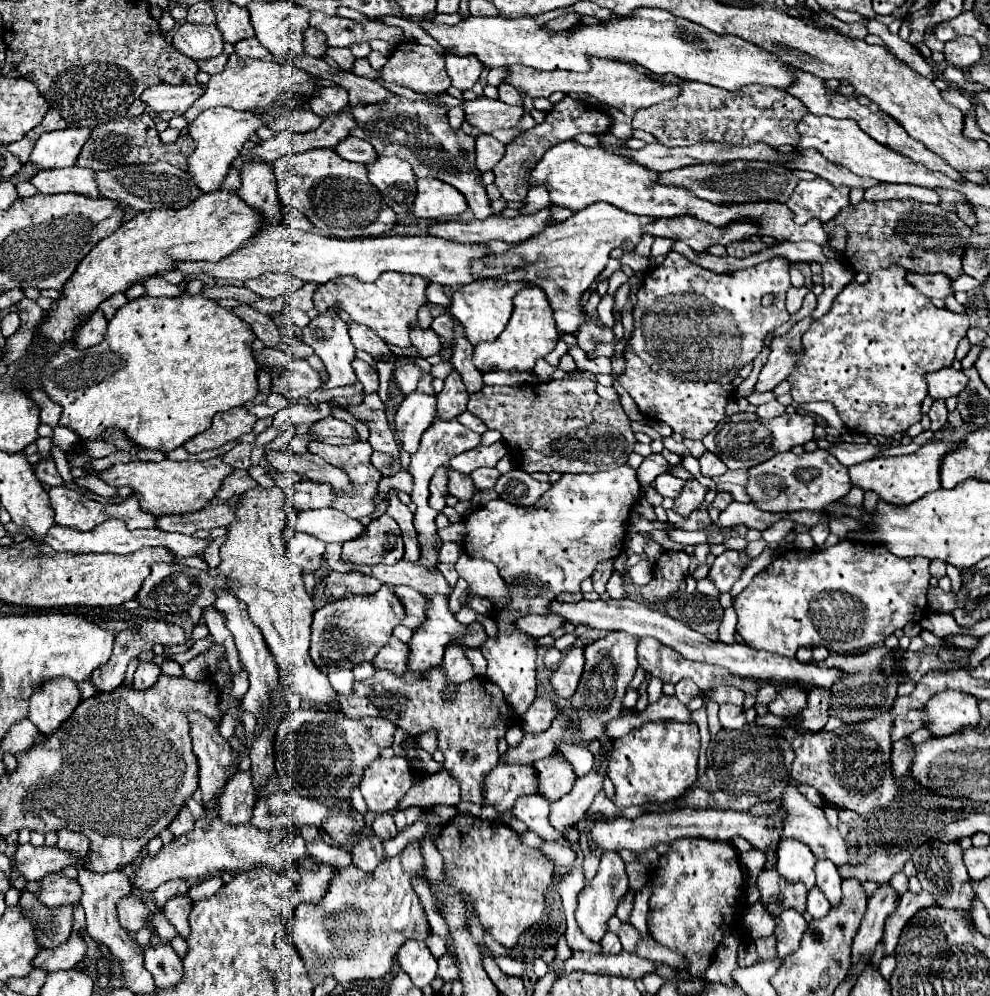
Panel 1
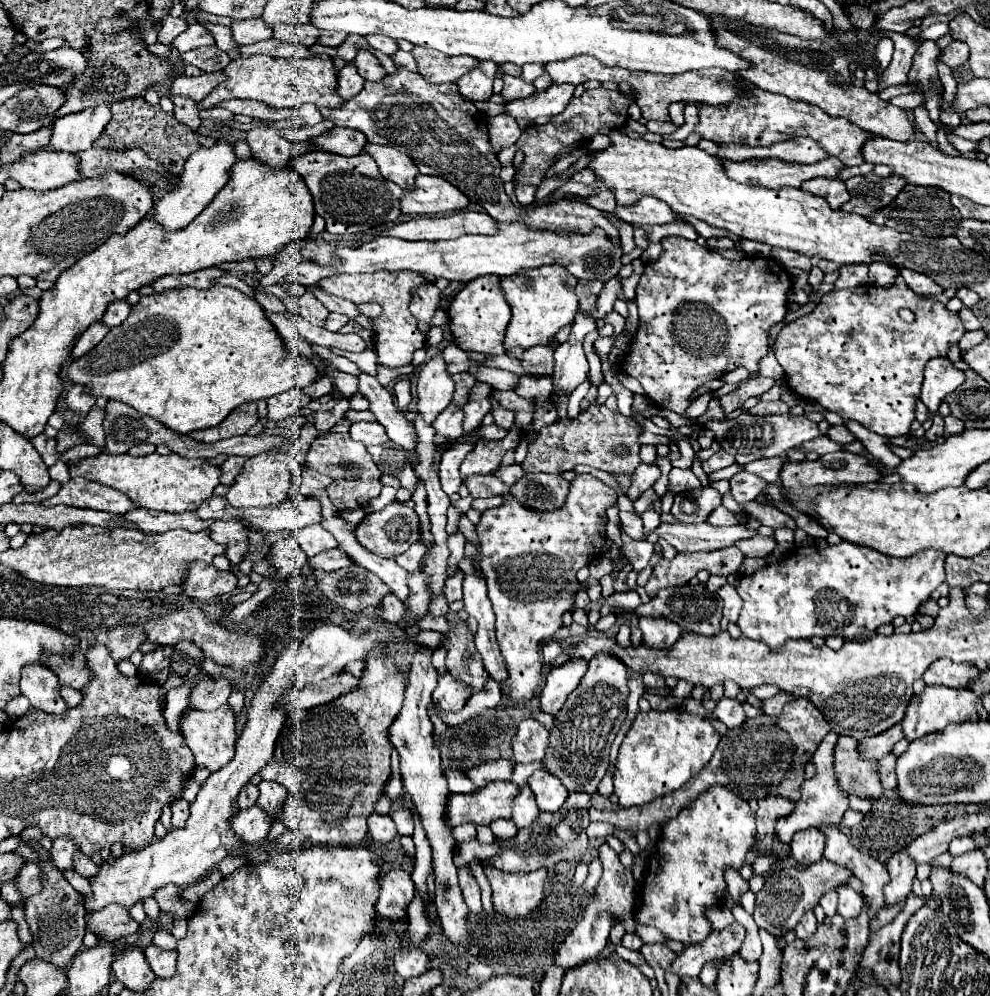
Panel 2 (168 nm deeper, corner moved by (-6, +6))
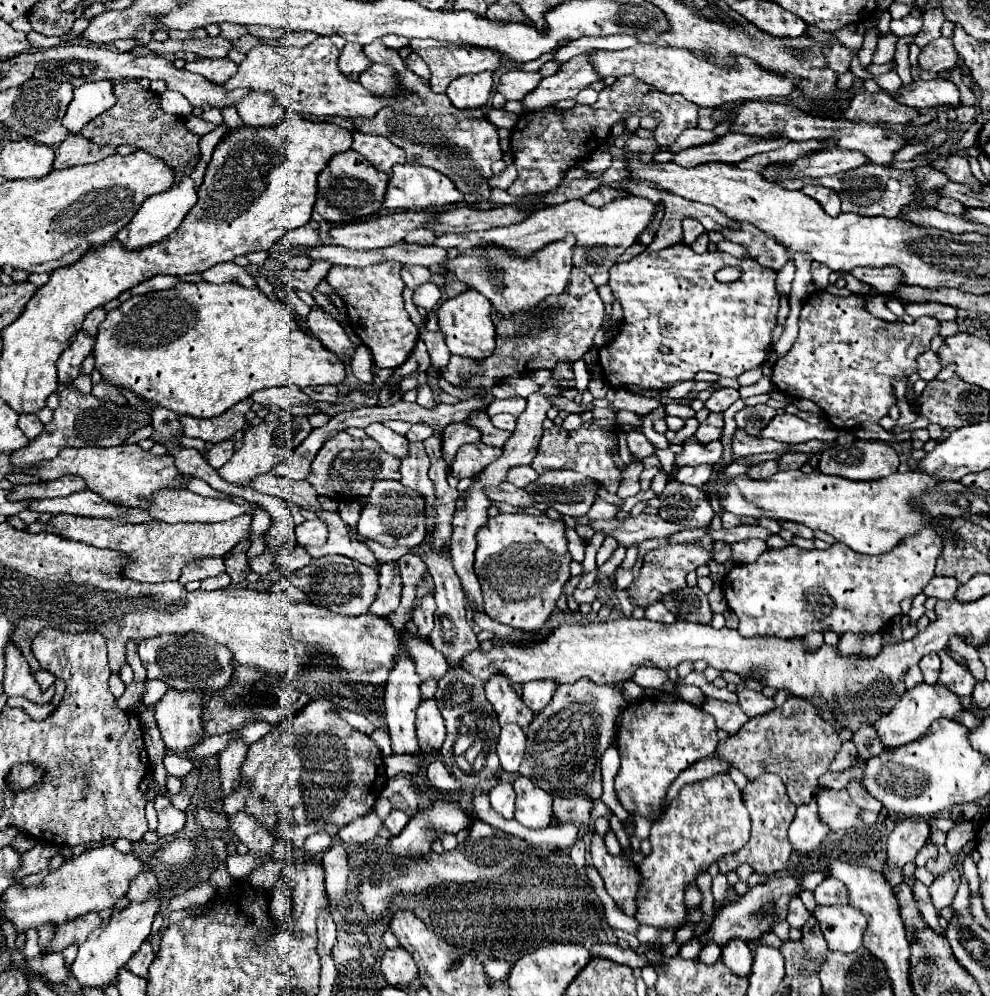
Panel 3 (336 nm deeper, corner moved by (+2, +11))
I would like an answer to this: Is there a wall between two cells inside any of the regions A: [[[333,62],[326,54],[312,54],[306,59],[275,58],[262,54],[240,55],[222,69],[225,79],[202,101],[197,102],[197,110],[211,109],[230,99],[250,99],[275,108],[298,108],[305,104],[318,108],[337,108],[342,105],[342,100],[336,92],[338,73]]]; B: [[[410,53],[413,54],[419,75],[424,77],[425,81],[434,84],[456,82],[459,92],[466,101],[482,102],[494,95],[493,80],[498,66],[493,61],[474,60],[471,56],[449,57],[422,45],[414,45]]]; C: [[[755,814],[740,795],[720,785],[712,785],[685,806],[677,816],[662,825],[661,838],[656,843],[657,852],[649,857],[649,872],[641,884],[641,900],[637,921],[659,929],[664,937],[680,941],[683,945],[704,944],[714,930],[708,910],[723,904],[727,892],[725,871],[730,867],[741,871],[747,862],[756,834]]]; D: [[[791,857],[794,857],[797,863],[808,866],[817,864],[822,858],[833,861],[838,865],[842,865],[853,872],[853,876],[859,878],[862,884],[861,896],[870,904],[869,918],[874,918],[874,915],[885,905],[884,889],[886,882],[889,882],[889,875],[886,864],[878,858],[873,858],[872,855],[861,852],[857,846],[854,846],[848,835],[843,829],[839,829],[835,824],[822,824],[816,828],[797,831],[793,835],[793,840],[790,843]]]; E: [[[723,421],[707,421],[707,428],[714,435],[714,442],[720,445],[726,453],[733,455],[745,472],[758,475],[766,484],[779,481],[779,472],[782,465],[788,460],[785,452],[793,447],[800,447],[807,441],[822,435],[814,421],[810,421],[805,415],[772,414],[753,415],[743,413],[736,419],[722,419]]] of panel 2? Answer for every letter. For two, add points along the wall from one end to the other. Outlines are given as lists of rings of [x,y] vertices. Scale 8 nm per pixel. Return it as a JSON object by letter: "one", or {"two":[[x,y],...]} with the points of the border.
{"A":"one","B":{"two":[[478,60],[476,65],[455,81]]},"C":"one","D":{"two":[[815,828],[823,834],[825,839],[822,853],[824,857]]},"E":{"two":[[784,454],[763,457],[746,463],[743,466]]}}

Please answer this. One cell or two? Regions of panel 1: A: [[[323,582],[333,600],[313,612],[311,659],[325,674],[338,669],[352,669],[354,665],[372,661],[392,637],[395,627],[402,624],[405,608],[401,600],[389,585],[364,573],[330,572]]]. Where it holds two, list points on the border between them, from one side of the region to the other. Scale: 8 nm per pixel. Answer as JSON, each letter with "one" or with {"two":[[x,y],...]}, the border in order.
{"A":{"two":[[382,585],[372,594],[348,594],[341,598],[333,599]]}}

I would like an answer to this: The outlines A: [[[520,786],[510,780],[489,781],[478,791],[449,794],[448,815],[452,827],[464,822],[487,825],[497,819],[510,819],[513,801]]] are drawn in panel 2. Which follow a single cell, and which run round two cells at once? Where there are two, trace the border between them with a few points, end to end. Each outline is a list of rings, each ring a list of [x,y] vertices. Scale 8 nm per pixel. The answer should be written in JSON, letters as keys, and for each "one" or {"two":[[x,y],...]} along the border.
{"A":"one"}

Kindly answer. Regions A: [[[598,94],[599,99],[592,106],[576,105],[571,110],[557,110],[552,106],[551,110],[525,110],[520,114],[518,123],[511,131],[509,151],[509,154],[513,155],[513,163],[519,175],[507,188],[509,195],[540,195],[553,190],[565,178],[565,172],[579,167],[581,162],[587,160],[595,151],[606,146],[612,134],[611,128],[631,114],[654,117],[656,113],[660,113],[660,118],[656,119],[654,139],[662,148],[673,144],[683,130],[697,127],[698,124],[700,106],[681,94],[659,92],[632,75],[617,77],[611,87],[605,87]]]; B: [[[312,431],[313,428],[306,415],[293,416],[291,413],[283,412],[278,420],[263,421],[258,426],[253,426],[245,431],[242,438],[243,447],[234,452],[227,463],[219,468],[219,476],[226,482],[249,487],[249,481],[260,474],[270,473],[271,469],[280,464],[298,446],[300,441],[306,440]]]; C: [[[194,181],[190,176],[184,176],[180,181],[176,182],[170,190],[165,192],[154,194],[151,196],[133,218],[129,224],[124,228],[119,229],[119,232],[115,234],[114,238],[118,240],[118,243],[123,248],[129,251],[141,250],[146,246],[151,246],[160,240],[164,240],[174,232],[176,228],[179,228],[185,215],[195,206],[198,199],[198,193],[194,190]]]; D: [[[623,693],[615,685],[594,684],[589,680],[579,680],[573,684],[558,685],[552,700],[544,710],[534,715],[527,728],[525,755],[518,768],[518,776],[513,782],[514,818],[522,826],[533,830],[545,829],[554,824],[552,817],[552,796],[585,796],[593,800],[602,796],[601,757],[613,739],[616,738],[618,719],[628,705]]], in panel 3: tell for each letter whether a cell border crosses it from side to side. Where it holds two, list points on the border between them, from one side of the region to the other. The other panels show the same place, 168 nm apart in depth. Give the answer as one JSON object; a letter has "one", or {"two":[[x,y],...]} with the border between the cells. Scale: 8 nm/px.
{"A":"one","B":"one","C":"one","D":{"two":[[519,775],[524,775],[535,785],[552,795]]}}

